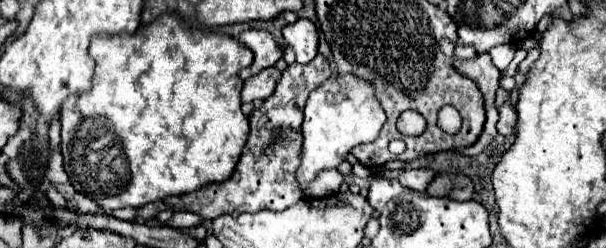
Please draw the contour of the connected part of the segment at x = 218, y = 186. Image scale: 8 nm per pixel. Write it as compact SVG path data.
M317 55L311 63L299 65L293 63L289 65L281 81L275 89L275 93L263 101L259 109L255 109L249 115L249 139L243 147L243 153L239 157L239 163L235 167L235 173L225 181L225 183L213 183L205 185L199 191L181 195L181 197L169 197L165 201L155 201L147 203L137 209L137 217L141 221L147 221L147 217L155 217L163 209L191 209L193 213L201 215L203 219L215 219L223 213L229 215L241 215L243 211L247 213L257 213L263 209L273 209L273 211L283 211L291 205L295 205L299 199L303 199L303 193L297 187L295 181L295 171L299 167L299 153L301 153L301 121L303 121L303 107L311 95L311 91L317 85L323 85L331 75L329 63L323 55Z

